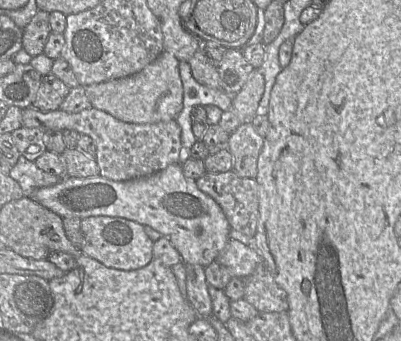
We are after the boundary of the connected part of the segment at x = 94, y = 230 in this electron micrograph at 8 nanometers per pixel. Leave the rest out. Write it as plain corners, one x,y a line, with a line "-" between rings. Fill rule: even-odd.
92,216
81,220
84,234
82,252
104,266
118,270
136,270
153,260
154,242
144,231
143,225
120,217

